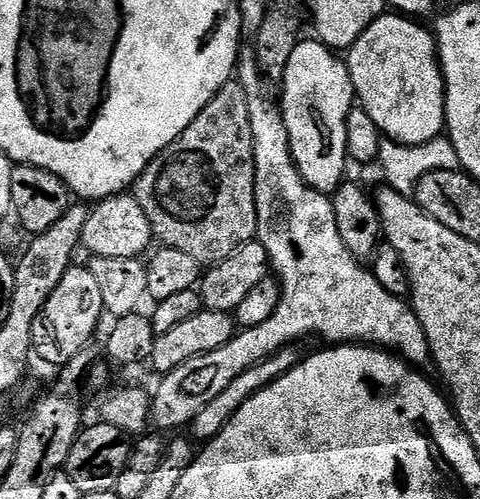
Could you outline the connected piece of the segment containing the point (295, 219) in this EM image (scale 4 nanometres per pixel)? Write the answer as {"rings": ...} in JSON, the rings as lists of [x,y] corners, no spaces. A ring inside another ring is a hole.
{"rings":[[[241,50],[238,60],[238,82],[246,89],[246,93],[248,94],[248,108],[250,109],[250,133],[252,134],[252,144],[254,145],[254,169],[256,170],[256,212],[258,213],[256,239],[266,249],[271,270],[274,272],[275,278],[280,281],[280,300],[272,316],[268,320],[262,321],[262,325],[243,328],[229,343],[222,345],[222,349],[214,349],[214,353],[202,353],[202,357],[194,357],[190,361],[186,361],[186,365],[178,365],[178,369],[174,369],[170,374],[163,376],[159,380],[160,384],[157,385],[156,391],[154,390],[154,394],[152,395],[151,422],[155,426],[157,423],[160,427],[187,428],[196,414],[209,401],[214,401],[214,397],[218,397],[218,393],[222,393],[222,389],[226,389],[226,385],[230,385],[230,381],[234,381],[234,377],[239,377],[241,373],[246,373],[246,369],[250,369],[250,365],[258,365],[264,359],[278,354],[284,347],[299,344],[301,342],[299,339],[308,339],[311,335],[317,335],[318,338],[325,339],[325,344],[328,345],[356,345],[361,343],[369,347],[379,347],[385,351],[398,353],[405,363],[410,363],[417,369],[427,368],[430,363],[428,338],[422,329],[422,321],[418,321],[416,312],[412,309],[411,302],[405,301],[401,296],[390,293],[386,289],[382,289],[382,285],[378,285],[378,281],[372,276],[371,270],[367,266],[362,265],[361,260],[355,259],[350,251],[346,249],[346,245],[342,245],[342,237],[338,234],[338,221],[334,221],[334,209],[332,208],[331,198],[327,194],[324,196],[322,193],[323,190],[308,186],[302,176],[300,176],[300,170],[296,167],[296,162],[292,160],[292,150],[288,144],[288,134],[286,133],[286,125],[284,124],[283,110],[278,106],[277,100],[275,103],[274,100],[260,95],[262,76],[260,74],[260,66],[256,63],[255,50]]]}

